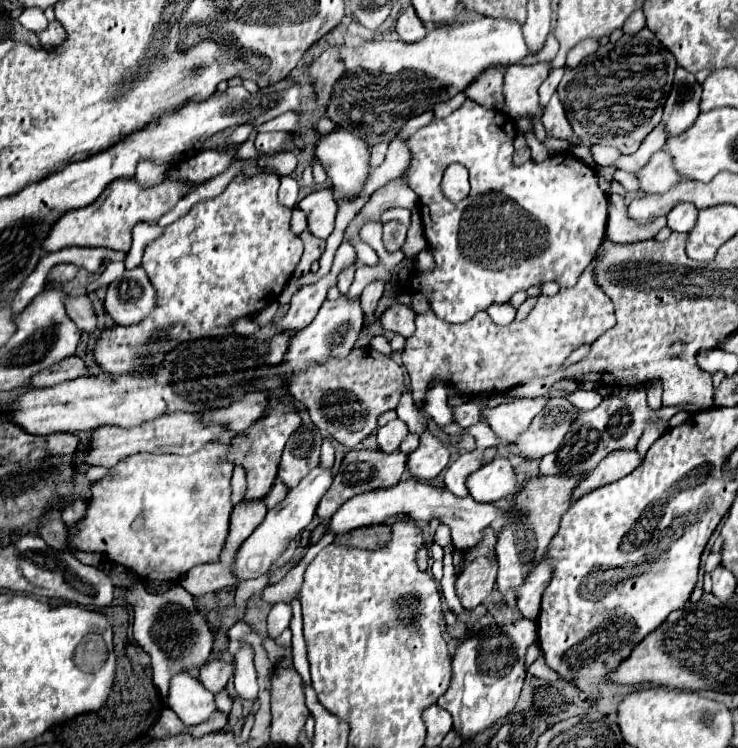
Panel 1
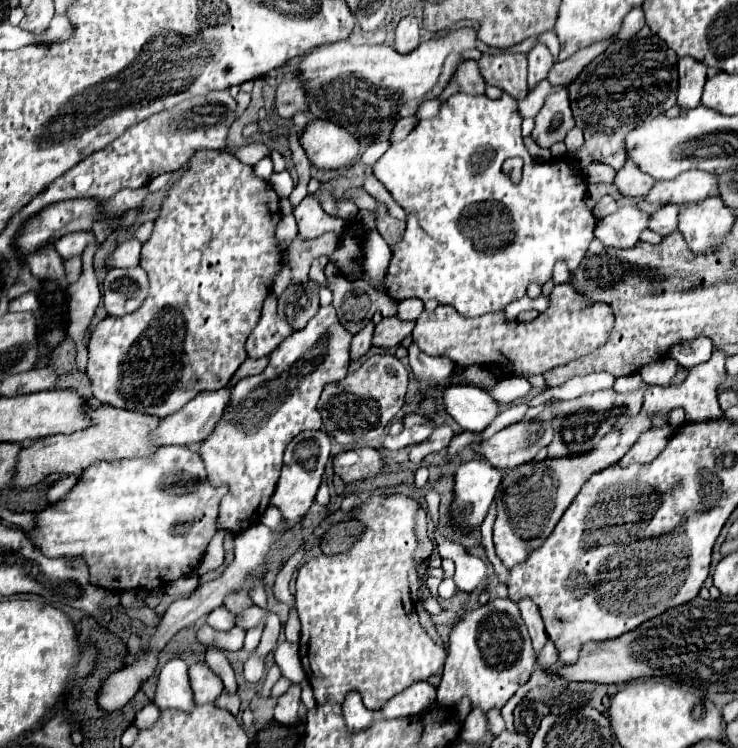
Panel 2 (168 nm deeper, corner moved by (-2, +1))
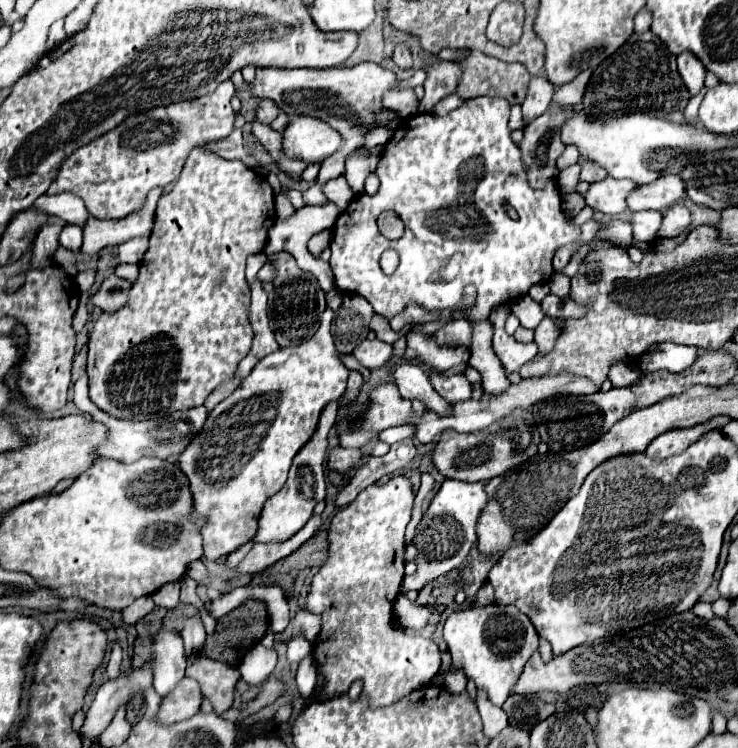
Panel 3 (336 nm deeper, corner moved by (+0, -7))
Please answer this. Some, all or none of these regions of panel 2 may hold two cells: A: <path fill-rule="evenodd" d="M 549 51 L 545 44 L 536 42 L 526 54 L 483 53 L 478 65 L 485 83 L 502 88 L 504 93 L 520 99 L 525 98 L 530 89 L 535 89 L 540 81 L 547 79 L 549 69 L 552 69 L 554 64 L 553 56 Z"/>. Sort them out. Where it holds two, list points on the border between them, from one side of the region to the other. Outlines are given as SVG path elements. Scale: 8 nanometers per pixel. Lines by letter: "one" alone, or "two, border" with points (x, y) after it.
A: two, border (526, 54), (527, 84), (530, 88)

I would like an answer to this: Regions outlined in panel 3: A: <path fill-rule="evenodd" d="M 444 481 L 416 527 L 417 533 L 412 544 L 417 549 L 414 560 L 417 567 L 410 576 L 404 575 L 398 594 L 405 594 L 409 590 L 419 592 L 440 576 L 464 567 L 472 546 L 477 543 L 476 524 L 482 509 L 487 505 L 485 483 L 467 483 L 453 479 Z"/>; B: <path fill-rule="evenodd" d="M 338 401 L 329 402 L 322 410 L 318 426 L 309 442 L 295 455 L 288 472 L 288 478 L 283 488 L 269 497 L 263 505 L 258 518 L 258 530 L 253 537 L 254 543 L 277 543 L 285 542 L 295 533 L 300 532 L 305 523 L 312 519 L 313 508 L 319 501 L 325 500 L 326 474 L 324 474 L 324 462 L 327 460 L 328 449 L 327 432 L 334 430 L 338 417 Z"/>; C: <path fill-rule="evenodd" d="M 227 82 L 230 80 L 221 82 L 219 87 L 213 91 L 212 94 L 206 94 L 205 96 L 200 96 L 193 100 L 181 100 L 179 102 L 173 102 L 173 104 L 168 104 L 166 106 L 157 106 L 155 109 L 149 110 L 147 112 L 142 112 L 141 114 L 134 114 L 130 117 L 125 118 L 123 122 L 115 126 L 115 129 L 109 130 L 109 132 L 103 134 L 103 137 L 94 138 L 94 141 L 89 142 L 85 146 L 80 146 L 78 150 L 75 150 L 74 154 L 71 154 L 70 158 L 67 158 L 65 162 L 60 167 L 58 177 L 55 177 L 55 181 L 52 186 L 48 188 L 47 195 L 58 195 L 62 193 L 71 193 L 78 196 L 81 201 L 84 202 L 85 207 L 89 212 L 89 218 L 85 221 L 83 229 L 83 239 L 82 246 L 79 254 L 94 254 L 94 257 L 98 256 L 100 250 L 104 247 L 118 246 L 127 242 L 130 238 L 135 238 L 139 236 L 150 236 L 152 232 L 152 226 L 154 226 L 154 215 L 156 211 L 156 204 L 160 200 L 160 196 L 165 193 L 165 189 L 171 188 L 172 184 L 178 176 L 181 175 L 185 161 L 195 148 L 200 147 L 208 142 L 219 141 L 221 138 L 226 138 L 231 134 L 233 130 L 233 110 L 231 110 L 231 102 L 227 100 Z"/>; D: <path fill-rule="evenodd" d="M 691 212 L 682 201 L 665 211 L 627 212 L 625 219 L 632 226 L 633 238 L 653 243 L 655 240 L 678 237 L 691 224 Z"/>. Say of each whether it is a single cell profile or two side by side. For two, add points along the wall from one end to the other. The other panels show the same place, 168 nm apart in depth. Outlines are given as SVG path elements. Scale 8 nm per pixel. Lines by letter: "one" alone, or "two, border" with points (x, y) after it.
A: one
B: one
C: two, border (165, 188), (153, 187), (147, 193), (143, 206), (127, 217), (99, 219), (90, 216)
D: two, border (662, 211), (660, 225), (654, 236), (655, 239)

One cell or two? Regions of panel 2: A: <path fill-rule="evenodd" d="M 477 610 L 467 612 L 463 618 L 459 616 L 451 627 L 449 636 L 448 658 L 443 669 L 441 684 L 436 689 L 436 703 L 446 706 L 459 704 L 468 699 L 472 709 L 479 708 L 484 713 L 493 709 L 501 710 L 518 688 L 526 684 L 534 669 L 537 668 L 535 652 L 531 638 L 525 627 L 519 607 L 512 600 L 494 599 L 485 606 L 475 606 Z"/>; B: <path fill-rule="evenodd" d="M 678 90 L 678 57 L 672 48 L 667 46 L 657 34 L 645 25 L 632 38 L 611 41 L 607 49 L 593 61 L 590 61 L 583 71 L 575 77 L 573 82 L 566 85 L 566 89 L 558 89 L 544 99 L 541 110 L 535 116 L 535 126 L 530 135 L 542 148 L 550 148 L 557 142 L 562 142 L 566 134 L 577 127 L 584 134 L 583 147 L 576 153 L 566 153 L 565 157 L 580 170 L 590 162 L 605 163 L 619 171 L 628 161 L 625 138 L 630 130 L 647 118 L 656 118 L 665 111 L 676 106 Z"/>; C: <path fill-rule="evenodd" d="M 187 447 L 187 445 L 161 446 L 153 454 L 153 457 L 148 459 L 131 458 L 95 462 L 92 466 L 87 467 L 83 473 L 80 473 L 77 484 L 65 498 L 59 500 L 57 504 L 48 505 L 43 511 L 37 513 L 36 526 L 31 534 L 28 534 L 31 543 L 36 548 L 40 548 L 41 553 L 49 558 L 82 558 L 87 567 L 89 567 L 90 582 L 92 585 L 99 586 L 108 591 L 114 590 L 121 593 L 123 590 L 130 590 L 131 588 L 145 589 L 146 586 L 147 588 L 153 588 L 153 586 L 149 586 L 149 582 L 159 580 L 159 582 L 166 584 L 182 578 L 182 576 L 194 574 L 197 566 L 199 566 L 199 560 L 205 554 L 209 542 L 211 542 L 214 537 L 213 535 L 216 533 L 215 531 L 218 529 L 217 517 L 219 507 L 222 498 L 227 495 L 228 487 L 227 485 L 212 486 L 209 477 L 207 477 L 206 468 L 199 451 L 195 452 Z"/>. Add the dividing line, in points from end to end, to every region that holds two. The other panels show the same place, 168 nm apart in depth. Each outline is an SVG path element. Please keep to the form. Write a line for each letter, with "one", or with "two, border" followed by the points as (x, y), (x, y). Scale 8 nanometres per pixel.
A: one
B: two, border (566, 89), (570, 108), (575, 126)
C: one

